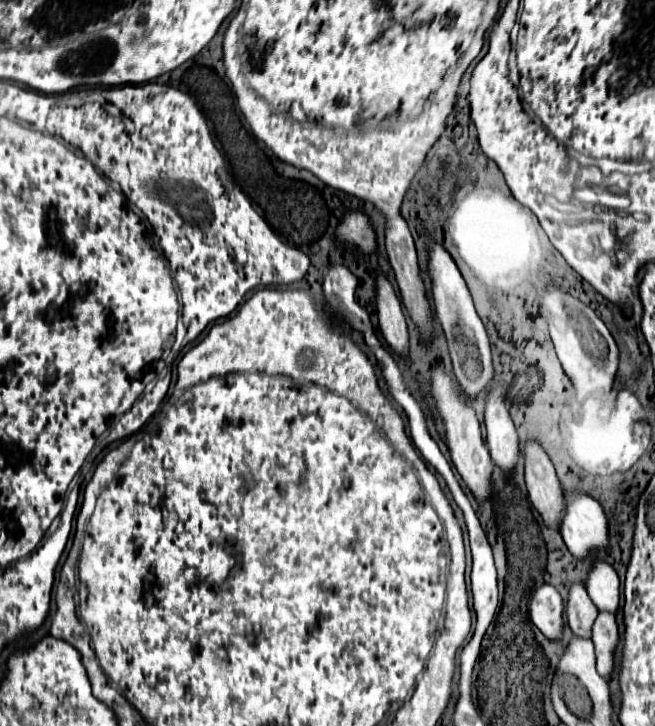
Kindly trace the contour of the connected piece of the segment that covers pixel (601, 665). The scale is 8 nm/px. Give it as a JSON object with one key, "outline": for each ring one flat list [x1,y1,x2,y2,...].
{"outline":[[599,613,593,625,593,645,597,653,597,671,603,677,609,677,615,669,615,649,619,643,619,627,615,615]]}

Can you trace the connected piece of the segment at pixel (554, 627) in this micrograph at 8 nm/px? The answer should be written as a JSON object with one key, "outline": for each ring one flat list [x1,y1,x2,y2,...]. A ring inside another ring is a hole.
{"outline":[[541,585,531,599,529,617,533,625,551,641,563,639,563,599,551,585]]}

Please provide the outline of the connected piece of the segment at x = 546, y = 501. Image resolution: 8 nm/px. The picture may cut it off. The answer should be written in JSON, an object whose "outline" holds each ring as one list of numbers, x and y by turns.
{"outline":[[531,441,525,449,525,483,533,507,549,529,559,531,559,515,563,515,563,491,555,475,553,463,539,443]]}

